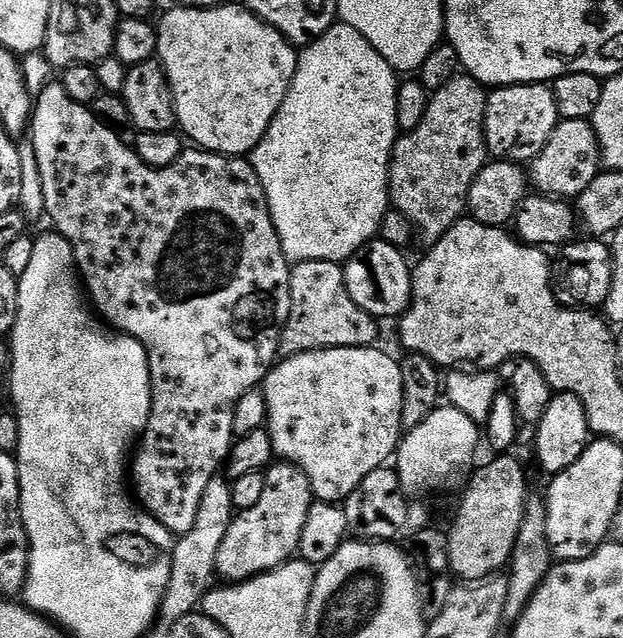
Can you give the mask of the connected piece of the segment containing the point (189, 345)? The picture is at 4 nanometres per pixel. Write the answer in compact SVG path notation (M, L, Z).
M51 80L36 94L32 101L32 120L28 130L28 138L32 144L32 152L36 155L36 167L40 167L40 183L44 187L45 216L56 232L68 243L74 252L74 263L80 274L81 284L94 300L93 308L100 314L101 320L117 332L135 337L144 347L148 355L150 368L150 418L146 431L140 438L140 444L132 457L132 489L140 502L141 508L155 517L169 533L181 535L192 531L192 523L196 523L196 511L200 511L200 499L212 478L219 476L230 455L230 446L234 444L234 428L232 415L240 395L249 389L257 389L266 380L266 374L274 368L280 357L282 329L290 314L290 271L291 262L286 260L270 208L264 195L264 187L256 175L249 160L242 157L225 157L222 153L208 153L197 147L187 148L172 163L163 169L148 167L138 158L129 144L121 141L119 134L105 125L94 114L89 105L76 103L64 91L61 80Z

